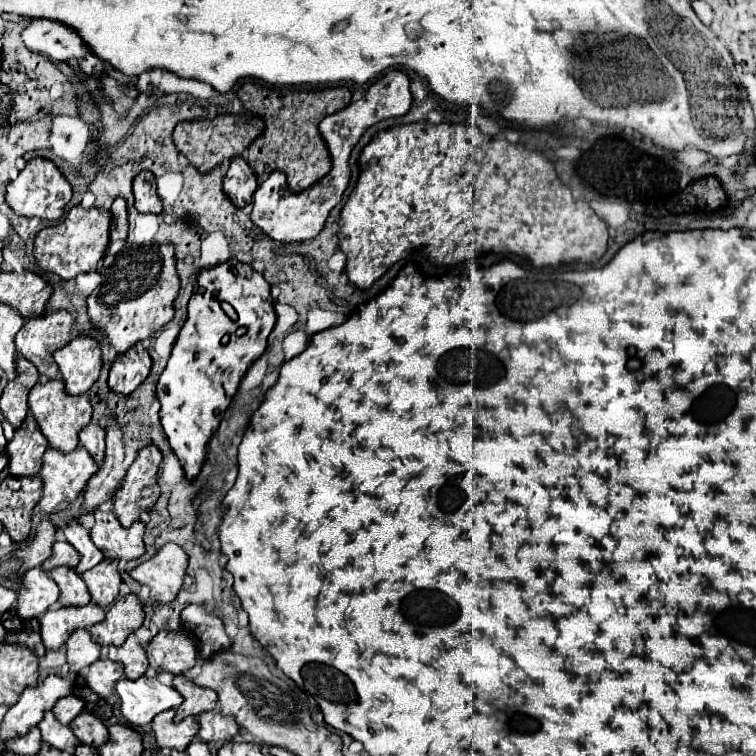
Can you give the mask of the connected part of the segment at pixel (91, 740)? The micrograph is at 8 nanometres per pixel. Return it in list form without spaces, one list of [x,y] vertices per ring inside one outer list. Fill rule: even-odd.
[[[84,711],[82,715],[78,715],[72,723],[70,723],[70,729],[74,731],[76,739],[84,745],[90,745],[90,747],[102,747],[106,741],[108,741],[108,729],[106,725],[102,723],[102,719],[98,719],[96,715]]]

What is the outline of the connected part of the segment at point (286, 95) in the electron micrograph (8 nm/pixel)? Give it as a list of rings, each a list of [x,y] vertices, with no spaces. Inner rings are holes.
[[[244,83],[238,91],[242,107],[260,117],[266,123],[264,133],[250,145],[250,167],[258,181],[264,181],[272,171],[282,171],[288,177],[288,187],[300,193],[320,181],[332,167],[328,149],[320,137],[318,125],[326,115],[344,109],[350,103],[352,93],[346,87],[328,87],[322,91],[298,91],[298,89],[268,89],[258,83]]]

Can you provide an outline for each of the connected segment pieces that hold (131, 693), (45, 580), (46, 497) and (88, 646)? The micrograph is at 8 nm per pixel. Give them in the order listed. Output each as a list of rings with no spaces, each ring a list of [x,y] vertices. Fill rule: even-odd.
[[[142,675],[136,681],[120,679],[116,683],[116,693],[120,695],[120,709],[128,723],[148,725],[154,715],[166,709],[174,709],[182,703],[182,695],[158,679]]]
[[[42,567],[30,569],[22,577],[22,587],[18,589],[16,613],[20,619],[40,617],[54,601],[58,601],[58,595],[58,585],[48,577],[46,571],[42,571]]]
[[[82,445],[70,453],[60,453],[54,447],[48,447],[48,451],[42,457],[42,467],[40,467],[40,477],[44,481],[44,489],[42,489],[42,497],[38,501],[38,507],[44,513],[54,513],[54,511],[66,509],[68,503],[72,503],[78,497],[78,493],[86,487],[88,479],[96,471],[98,471],[96,461],[90,457],[90,453]]]
[[[78,629],[66,641],[68,647],[68,665],[72,673],[80,673],[84,667],[100,659],[100,645],[92,641],[86,629]]]

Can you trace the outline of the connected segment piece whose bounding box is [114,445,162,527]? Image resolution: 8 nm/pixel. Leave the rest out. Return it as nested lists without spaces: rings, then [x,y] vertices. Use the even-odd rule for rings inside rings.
[[[146,445],[138,451],[132,467],[126,471],[126,479],[114,495],[114,513],[124,527],[130,527],[134,521],[140,519],[142,511],[148,511],[158,495],[158,465],[162,461],[162,451],[156,445]],[[150,487],[152,497],[142,499],[142,491]]]

